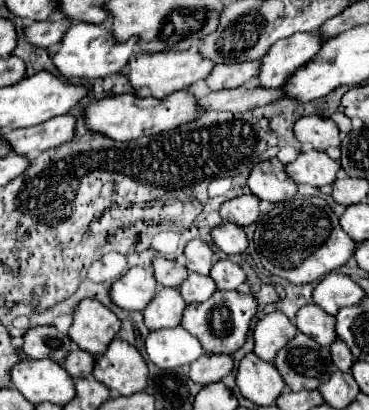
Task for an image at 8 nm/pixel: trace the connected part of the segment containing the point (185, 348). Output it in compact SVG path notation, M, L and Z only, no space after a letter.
M183 327L151 331L145 341L149 359L161 369L175 369L189 365L199 359L205 349L195 335L187 333Z

